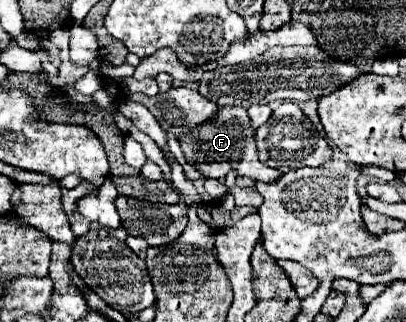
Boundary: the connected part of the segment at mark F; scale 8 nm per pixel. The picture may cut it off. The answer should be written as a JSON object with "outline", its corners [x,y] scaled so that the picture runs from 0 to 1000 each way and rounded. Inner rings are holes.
{"outline":[[[539,329],[520,379],[500,379],[500,391],[480,391],[466,416],[446,416],[441,447],[456,478],[456,503],[480,516],[510,553],[554,553],[579,528],[584,540],[608,540],[623,559],[672,565],[692,534],[638,503],[623,416],[618,366],[599,329]]]}

